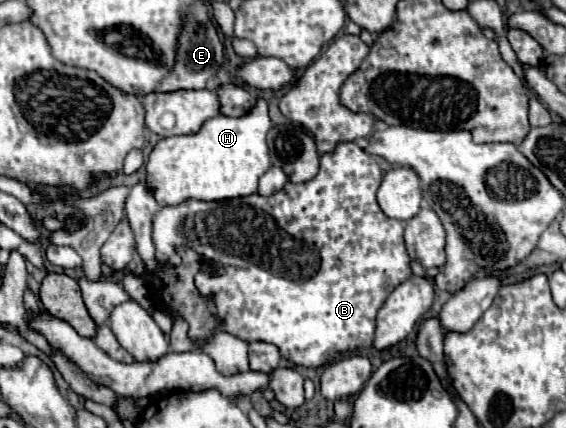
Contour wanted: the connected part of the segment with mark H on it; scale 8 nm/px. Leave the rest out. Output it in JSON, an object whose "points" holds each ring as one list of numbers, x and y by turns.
{"points":[[259,98,257,104,243,116,239,118,229,118,229,116,215,116,205,120,201,130,197,134,189,136,171,136,171,138,161,138,147,162,147,176,145,184,153,192,155,200,161,204,181,204,187,198,195,200,227,200,227,198,239,198,239,196,249,196,257,192,257,180,267,172,271,166,269,160,269,148,265,142,265,136,271,128,269,120,268,103]]}

